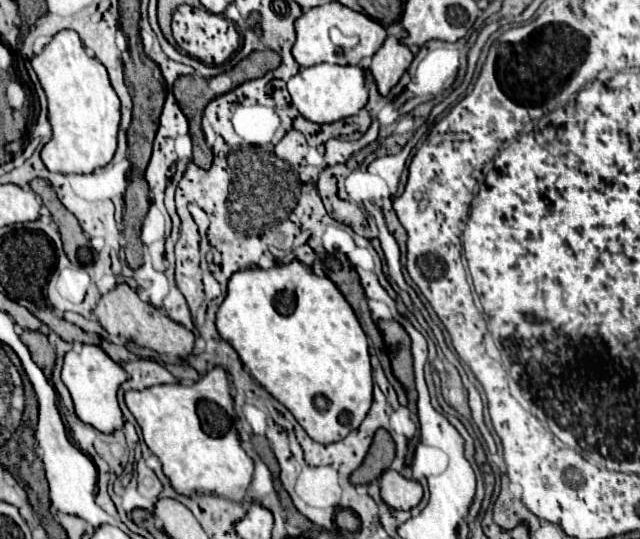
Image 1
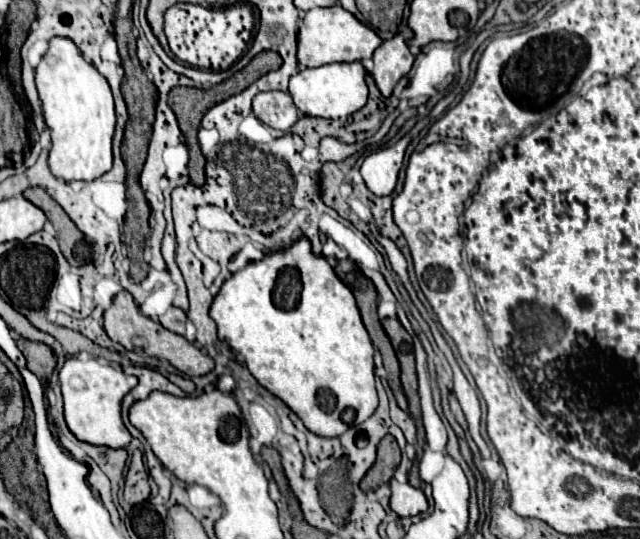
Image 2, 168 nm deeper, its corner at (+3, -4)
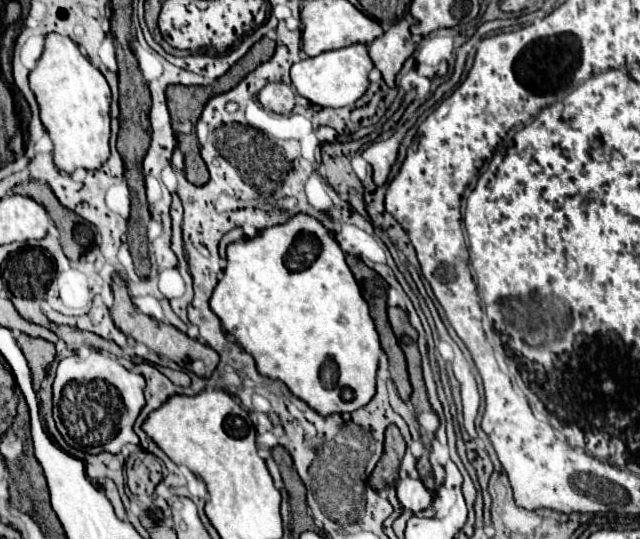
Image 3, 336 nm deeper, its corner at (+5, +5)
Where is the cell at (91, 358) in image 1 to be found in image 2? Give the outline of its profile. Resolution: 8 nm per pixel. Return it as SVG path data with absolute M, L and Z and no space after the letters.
M69 358L59 372L59 384L63 394L63 404L65 404L67 428L81 442L111 448L111 450L129 446L131 434L127 432L121 420L121 400L127 394L125 390L131 390L137 384L135 376L117 372L113 366L101 364L95 358L89 358L89 360Z

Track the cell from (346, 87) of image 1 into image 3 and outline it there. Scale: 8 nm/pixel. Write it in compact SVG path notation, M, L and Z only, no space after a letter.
M349 45L343 49L327 51L317 57L307 57L291 67L291 81L297 93L309 99L313 105L321 107L345 107L353 105L369 87L367 73L371 71L373 63L367 55L365 45Z

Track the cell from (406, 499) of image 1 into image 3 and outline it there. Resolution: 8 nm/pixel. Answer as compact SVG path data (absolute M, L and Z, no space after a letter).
M405 477L405 479L397 481L397 499L403 505L403 509L419 513L431 505L433 495L427 491L427 487L421 483L421 479Z

